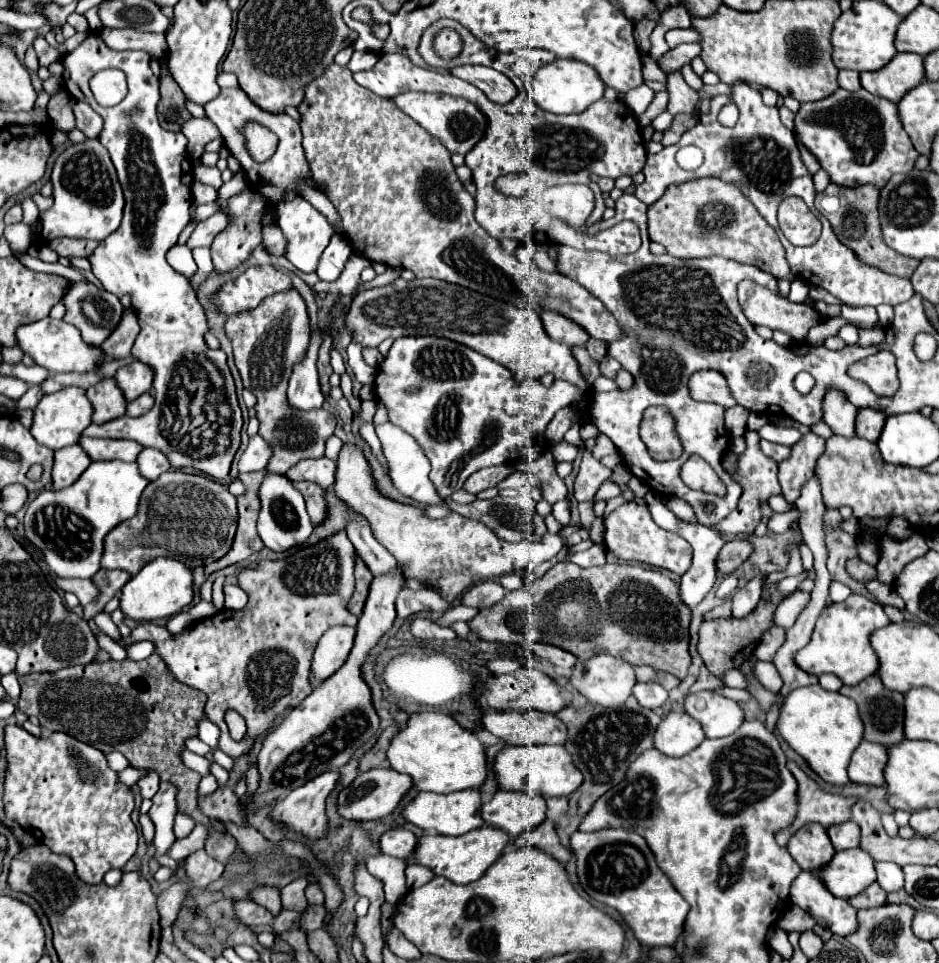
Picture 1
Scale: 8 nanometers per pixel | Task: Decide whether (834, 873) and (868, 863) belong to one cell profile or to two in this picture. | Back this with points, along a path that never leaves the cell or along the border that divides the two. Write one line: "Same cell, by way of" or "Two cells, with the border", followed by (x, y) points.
Same cell, by way of (850, 876)

